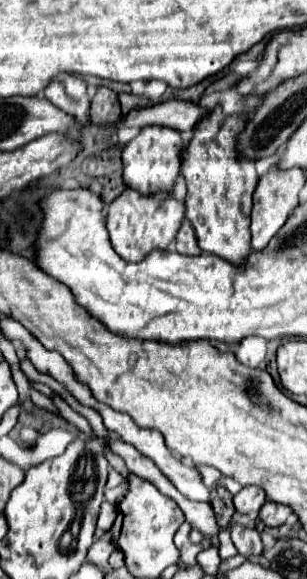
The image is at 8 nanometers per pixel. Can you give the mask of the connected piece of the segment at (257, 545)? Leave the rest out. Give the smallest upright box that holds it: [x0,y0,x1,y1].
[227,521,263,557]

